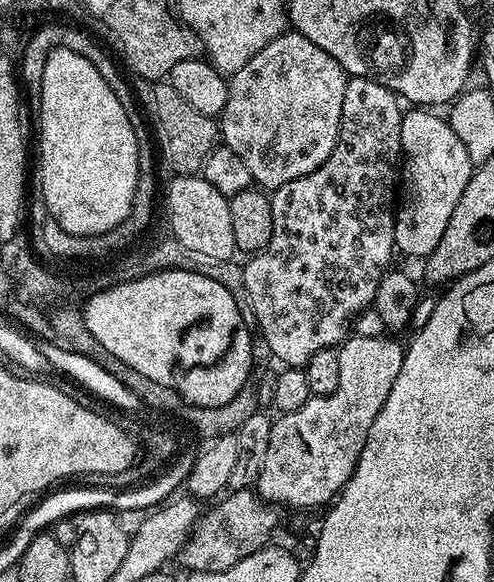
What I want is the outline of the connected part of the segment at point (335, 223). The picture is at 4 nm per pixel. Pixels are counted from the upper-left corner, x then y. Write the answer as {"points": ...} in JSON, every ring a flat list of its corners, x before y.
{"points":[[346,78,343,89,343,111,341,113,341,128,335,149,315,173,307,173,307,177,299,177,295,181,287,181,279,190,272,192,271,217,273,218,273,232,271,241,262,251,250,254,245,263,245,272,241,275,241,283,245,286,245,299,253,310,253,319,269,346,269,351,275,358,289,369,304,369,307,361,319,349,337,347,345,342,351,331,351,324,360,311,366,310,375,297,375,289,379,289,379,281,384,277,389,263,395,256,393,246,393,221,395,218,395,199,393,203,393,186,399,183,399,160,401,153,401,117,403,114,402,100,391,89,373,79]]}

